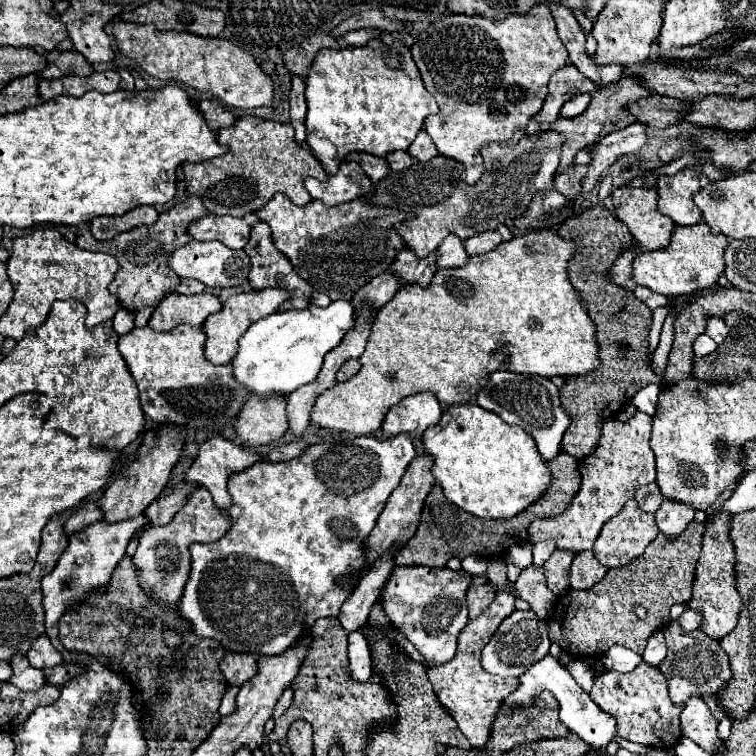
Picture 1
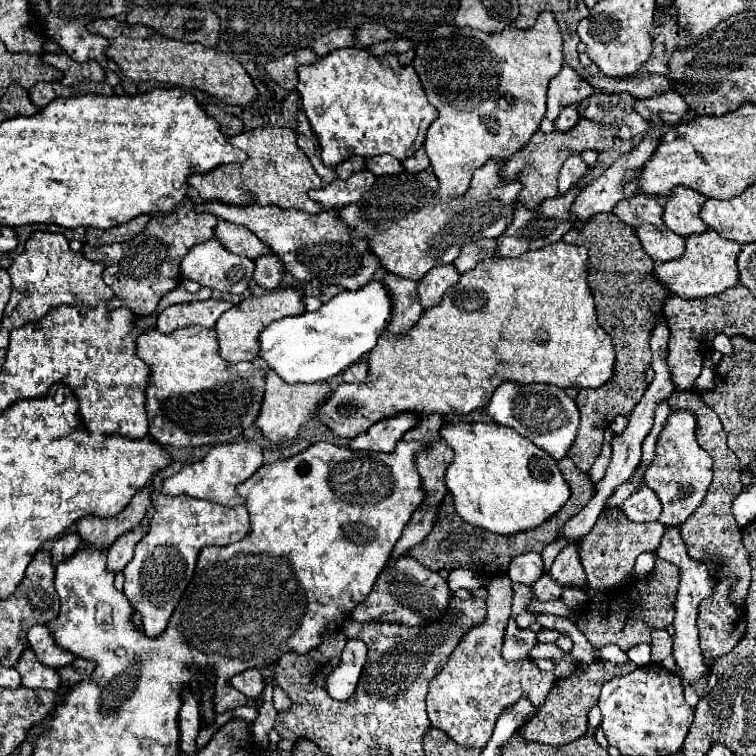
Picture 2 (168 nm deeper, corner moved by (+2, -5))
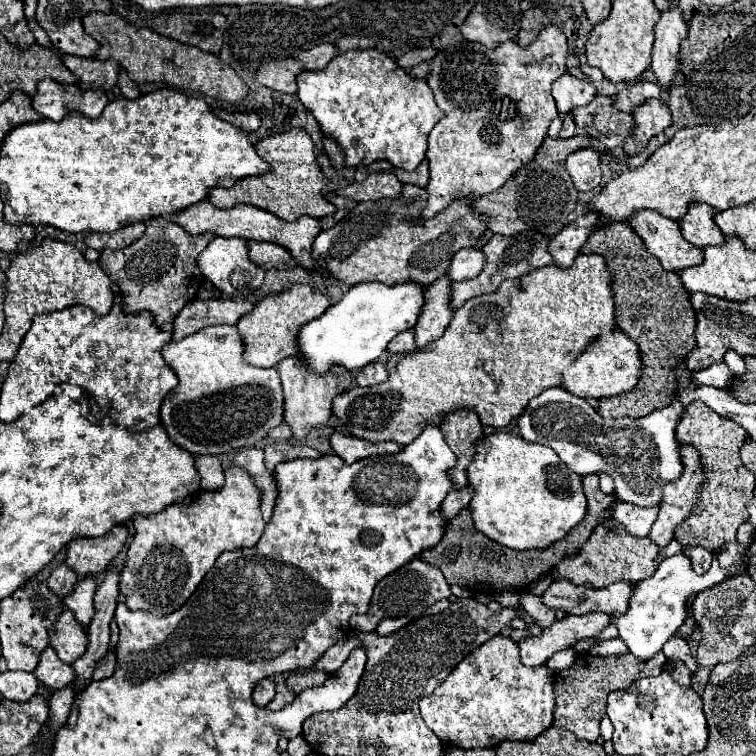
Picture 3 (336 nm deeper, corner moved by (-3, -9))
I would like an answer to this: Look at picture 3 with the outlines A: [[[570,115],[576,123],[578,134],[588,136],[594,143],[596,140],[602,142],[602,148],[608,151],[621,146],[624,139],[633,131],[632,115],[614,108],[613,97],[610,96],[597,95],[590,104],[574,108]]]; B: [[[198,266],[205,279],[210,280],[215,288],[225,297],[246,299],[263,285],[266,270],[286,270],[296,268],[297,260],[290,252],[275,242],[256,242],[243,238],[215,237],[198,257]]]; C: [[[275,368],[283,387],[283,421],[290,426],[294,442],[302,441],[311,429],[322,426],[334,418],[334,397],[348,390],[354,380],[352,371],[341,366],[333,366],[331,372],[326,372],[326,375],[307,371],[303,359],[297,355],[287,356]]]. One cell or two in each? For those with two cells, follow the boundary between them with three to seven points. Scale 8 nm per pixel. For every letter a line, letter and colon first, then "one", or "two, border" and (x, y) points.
A: one
B: two, border (248, 241), (247, 255), (264, 271)
C: one

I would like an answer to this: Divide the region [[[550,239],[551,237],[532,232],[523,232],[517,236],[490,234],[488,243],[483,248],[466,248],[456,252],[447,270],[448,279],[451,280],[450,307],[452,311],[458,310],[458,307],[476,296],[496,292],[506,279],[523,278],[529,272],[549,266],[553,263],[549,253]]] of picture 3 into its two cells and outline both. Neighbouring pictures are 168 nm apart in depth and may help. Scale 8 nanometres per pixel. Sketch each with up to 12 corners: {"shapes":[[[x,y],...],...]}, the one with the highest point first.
{"shapes":[[[490,234],[486,264],[451,281],[452,311],[553,263],[551,237]],[[462,249],[447,270],[451,281],[471,280],[485,268],[485,253]]]}

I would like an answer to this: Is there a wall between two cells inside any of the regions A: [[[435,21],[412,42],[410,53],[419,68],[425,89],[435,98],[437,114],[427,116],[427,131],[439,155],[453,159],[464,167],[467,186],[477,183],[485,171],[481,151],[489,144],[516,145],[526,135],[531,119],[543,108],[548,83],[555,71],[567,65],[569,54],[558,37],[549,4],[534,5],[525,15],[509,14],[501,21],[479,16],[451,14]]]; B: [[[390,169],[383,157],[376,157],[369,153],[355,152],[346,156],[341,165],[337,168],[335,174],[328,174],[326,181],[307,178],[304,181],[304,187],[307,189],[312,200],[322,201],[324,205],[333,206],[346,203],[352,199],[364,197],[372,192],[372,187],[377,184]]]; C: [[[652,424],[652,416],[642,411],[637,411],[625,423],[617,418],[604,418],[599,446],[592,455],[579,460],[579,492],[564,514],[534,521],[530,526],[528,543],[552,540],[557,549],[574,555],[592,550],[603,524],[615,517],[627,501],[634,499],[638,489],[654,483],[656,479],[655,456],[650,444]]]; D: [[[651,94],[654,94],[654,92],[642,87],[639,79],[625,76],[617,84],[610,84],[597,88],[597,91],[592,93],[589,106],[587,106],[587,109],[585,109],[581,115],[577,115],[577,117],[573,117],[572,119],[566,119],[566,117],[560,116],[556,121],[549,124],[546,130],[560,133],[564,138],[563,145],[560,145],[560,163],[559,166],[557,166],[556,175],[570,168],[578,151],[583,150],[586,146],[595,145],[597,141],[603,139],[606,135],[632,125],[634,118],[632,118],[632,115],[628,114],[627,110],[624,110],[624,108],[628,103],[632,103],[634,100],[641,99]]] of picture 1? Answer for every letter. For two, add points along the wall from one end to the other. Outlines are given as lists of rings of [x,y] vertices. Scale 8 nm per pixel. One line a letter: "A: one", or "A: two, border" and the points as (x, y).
A: one
B: two, border (346, 160), (355, 161), (374, 183)
C: one
D: one

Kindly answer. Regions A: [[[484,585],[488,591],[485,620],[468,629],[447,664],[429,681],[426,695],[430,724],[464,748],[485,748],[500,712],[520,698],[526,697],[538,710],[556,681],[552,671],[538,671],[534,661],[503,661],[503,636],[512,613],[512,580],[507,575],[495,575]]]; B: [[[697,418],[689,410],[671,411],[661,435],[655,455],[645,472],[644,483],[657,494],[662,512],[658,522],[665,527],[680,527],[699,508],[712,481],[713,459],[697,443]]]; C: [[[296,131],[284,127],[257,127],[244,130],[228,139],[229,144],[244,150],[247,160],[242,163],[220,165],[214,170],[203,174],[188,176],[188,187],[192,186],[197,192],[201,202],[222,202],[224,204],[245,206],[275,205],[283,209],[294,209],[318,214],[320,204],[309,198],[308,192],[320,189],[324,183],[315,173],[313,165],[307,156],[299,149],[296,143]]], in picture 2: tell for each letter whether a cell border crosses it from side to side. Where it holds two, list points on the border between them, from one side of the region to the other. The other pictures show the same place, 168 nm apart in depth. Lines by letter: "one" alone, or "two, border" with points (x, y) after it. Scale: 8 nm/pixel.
A: one
B: one
C: one

